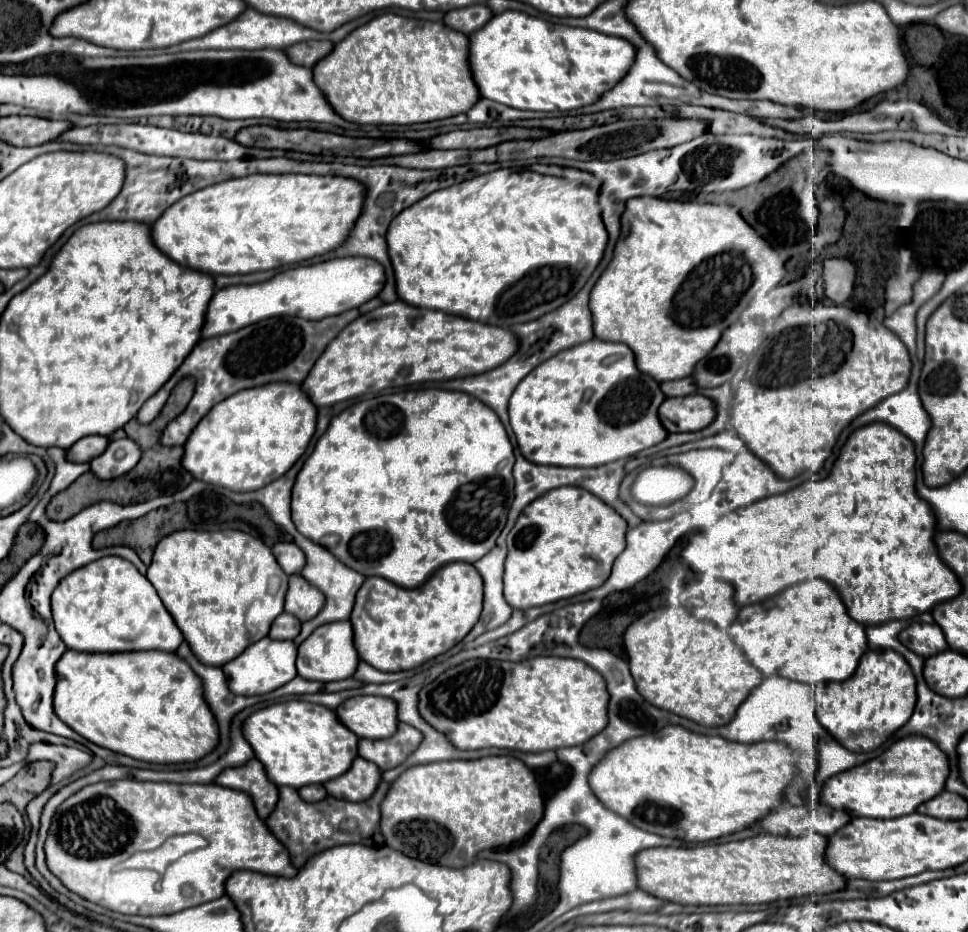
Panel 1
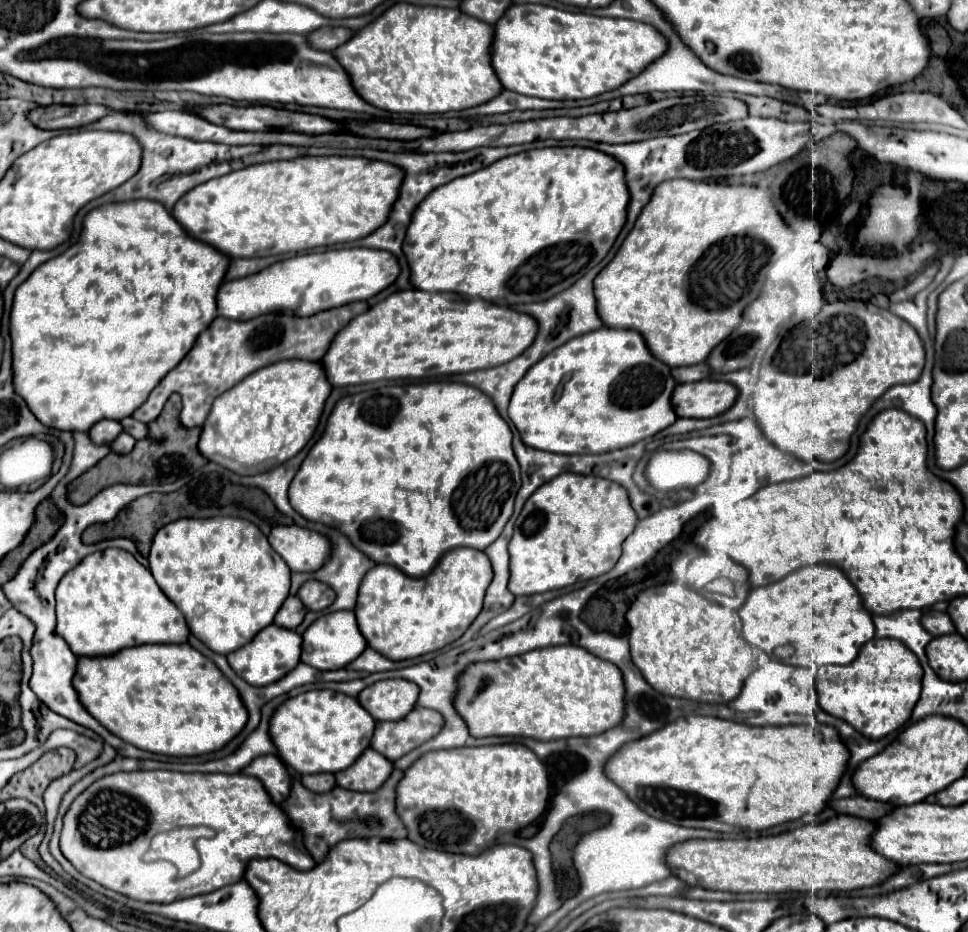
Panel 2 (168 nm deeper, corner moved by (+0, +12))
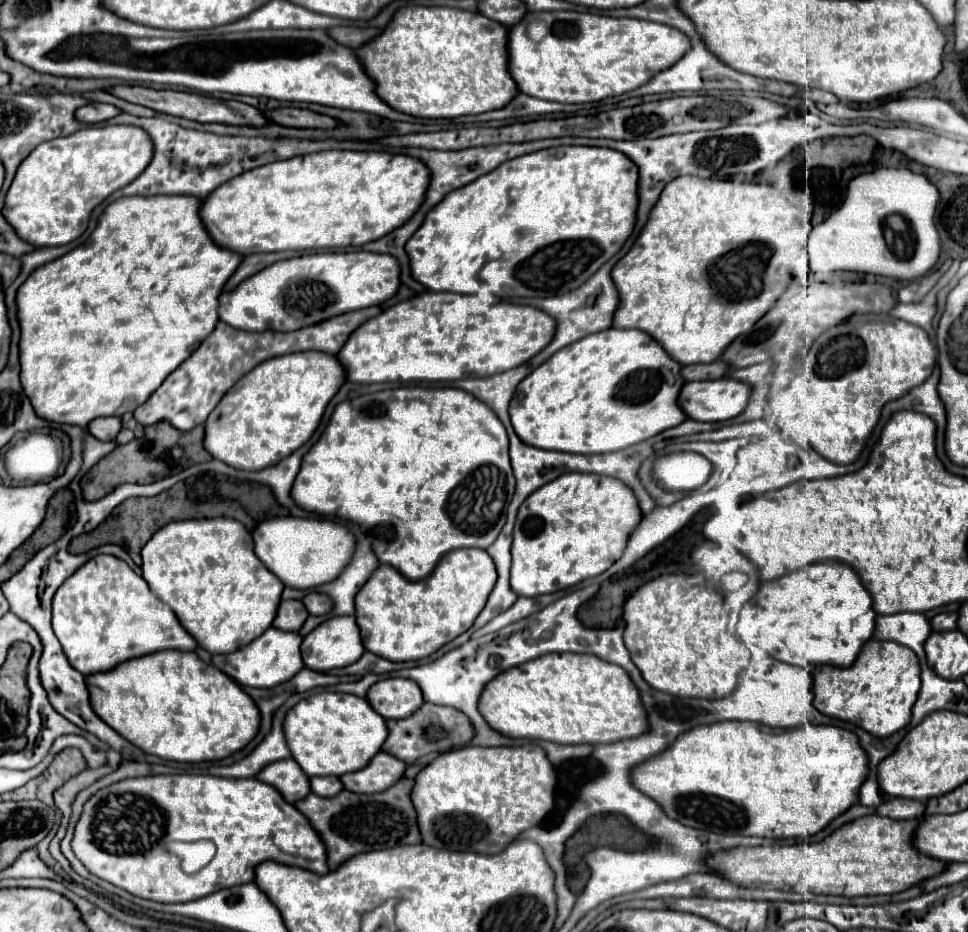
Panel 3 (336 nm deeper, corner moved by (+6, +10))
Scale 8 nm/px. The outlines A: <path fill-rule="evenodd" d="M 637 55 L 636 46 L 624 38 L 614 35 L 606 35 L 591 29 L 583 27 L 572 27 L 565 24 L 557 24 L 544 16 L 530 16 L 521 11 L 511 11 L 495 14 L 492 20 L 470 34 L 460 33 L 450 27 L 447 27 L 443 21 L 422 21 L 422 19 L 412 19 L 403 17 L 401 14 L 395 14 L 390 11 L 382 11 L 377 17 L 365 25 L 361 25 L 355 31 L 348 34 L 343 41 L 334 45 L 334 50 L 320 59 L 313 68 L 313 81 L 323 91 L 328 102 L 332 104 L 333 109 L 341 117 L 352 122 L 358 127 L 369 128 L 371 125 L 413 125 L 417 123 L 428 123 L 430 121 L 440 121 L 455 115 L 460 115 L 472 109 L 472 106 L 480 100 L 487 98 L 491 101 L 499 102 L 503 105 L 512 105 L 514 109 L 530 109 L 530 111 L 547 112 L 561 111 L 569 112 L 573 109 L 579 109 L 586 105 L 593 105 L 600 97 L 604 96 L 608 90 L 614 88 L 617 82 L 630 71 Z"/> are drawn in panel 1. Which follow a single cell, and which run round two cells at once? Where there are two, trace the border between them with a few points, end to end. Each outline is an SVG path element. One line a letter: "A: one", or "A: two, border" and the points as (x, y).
A: two, border (469, 36), (468, 63), (472, 80), (481, 97)

